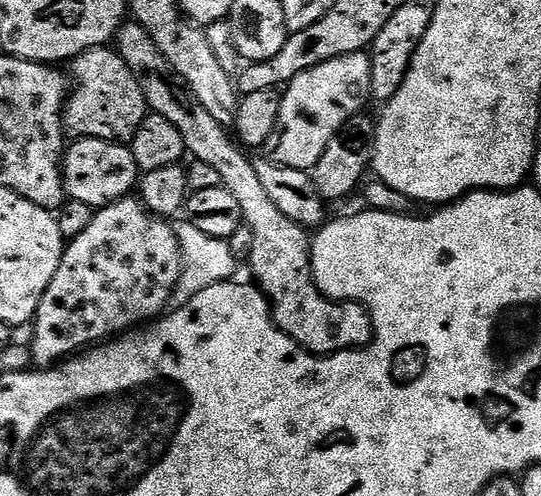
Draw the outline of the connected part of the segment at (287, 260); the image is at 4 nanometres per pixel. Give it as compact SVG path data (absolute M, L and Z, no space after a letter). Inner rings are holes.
M137 22L123 23L116 37L116 51L136 74L149 111L167 119L180 132L185 151L194 160L212 166L216 174L220 174L222 187L236 198L236 202L240 202L243 225L252 234L252 254L248 261L248 267L254 271L252 280L262 289L270 304L270 315L283 334L291 336L307 352L315 354L345 352L348 348L369 344L374 339L374 323L370 321L369 312L357 302L333 304L314 285L314 272L310 269L312 240L307 229L292 222L292 218L285 216L272 203L272 198L268 198L264 185L260 183L260 174L256 174L254 169L254 160L246 157L249 155L235 143L231 133L216 122L216 118L212 118L200 102L196 102L185 82L160 54L148 30Z

